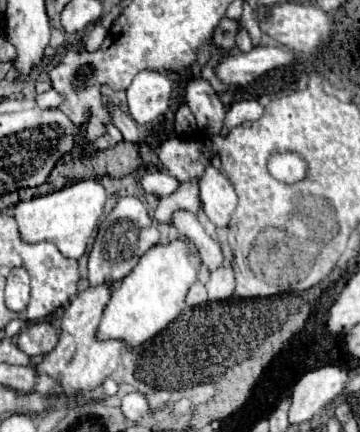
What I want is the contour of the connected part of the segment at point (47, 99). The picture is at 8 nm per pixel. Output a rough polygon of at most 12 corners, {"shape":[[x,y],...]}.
{"shape":[[54,89],[38,95],[42,107],[58,107],[64,95]]}

